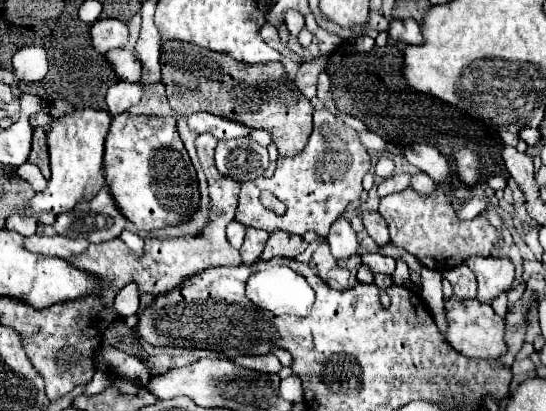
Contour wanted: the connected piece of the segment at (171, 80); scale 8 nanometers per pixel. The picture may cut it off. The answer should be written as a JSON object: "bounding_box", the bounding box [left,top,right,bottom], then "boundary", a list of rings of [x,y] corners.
{"bounding_box":[161,42,313,156],"boundary":[[[163,42],[161,72],[169,104],[177,114],[189,116],[205,110],[251,128],[269,130],[279,156],[295,156],[303,152],[303,146],[311,136],[313,104],[299,92],[281,62],[251,66],[227,54],[203,50],[201,46],[187,46],[185,42]]]}

